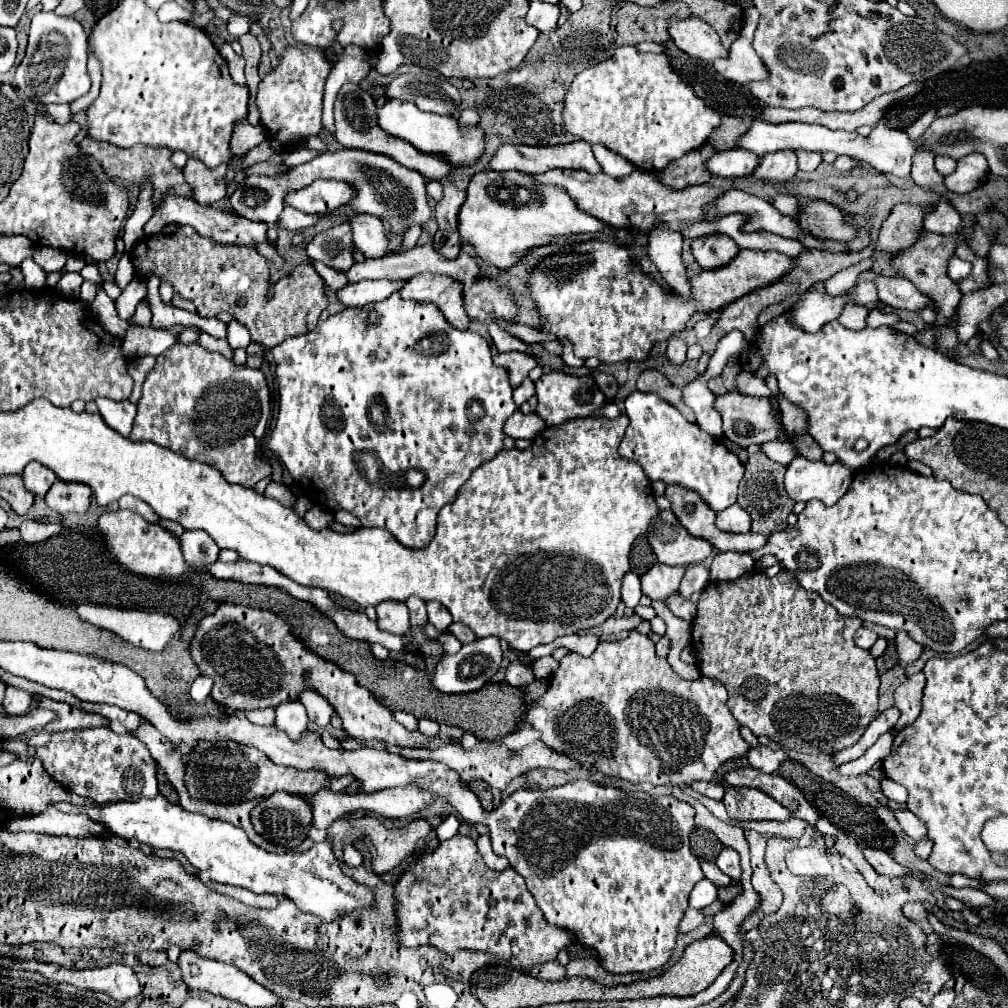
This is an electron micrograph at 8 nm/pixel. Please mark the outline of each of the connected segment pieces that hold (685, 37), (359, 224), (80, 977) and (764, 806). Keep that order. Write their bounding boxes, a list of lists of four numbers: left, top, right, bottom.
[[668,17,728,61],[344,213,390,259],[26,961,140,999],[724,787,792,821]]

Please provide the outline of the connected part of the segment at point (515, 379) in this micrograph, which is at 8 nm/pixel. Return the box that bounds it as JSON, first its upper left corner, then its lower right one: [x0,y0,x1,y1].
[494,351,536,387]

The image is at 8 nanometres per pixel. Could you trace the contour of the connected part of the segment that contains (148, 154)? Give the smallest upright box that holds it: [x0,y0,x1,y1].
[80,139,194,205]

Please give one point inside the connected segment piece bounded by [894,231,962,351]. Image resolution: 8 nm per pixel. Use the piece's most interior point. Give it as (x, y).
(925, 265)

